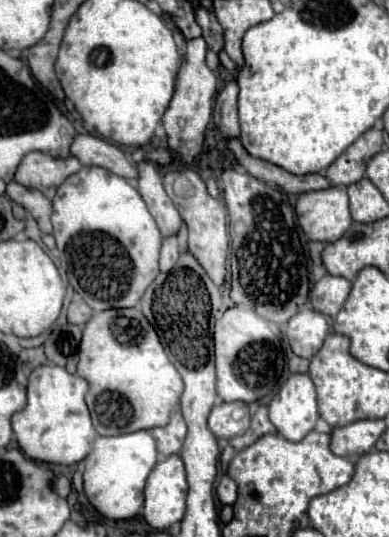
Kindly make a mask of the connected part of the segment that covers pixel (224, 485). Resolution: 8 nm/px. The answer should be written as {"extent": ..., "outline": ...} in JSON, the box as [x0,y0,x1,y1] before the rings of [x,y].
{"extent":[216,475,236,505],"outline":[[[222,475],[216,493],[218,493],[218,499],[224,505],[234,505],[234,501],[236,501],[236,483],[234,483],[234,479],[230,479],[228,475]]]}

